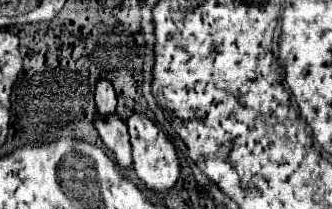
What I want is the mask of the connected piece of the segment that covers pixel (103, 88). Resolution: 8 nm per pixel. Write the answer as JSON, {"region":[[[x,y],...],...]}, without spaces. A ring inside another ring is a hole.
{"region":[[[100,79],[96,83],[96,109],[98,113],[114,113],[116,109],[116,93],[108,79]]]}

